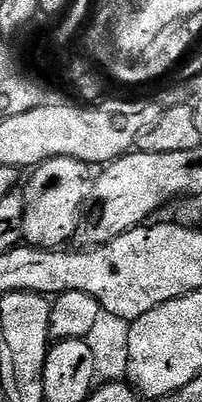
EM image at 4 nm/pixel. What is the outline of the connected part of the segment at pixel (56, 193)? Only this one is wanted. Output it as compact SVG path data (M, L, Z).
M54 157L30 170L31 178L21 189L23 219L21 237L37 249L58 250L67 240L76 236L85 213L85 198L89 193L89 167L72 157Z

